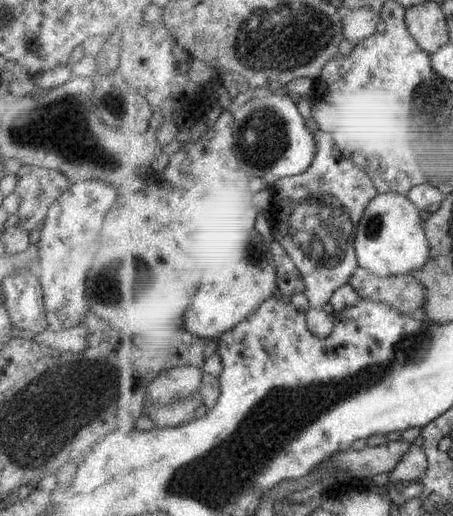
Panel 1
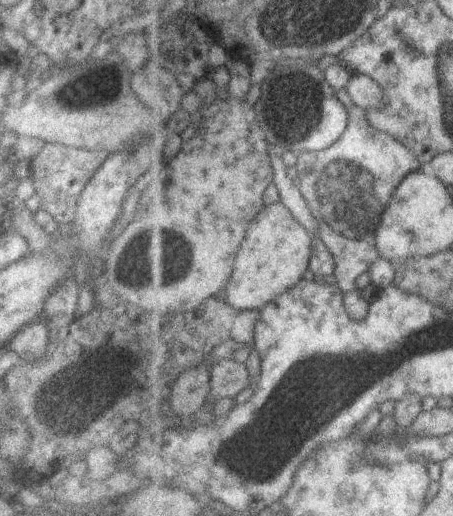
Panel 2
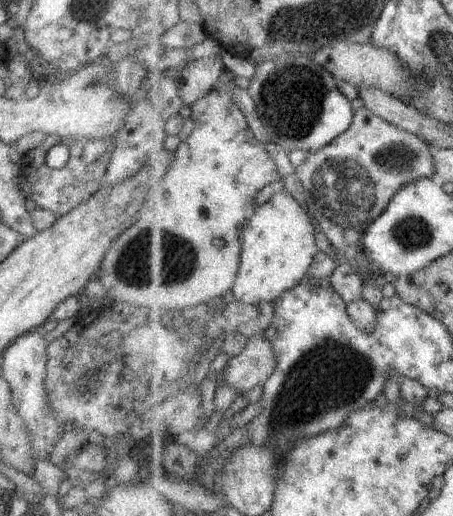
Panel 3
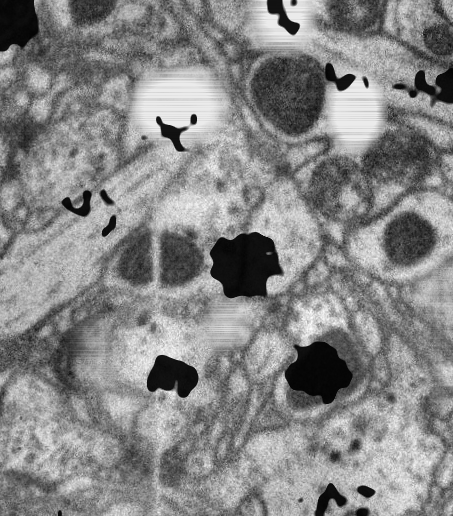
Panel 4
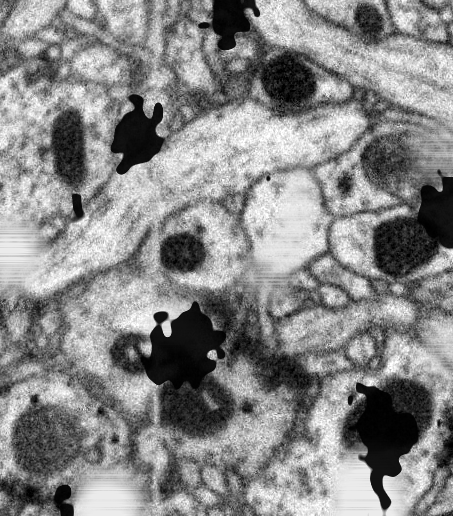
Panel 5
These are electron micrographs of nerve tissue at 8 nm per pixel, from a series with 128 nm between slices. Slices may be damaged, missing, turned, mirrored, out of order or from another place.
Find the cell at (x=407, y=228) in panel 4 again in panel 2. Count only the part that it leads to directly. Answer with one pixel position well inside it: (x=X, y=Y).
(x=423, y=220)

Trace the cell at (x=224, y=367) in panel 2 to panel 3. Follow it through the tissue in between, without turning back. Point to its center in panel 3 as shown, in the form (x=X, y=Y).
(x=253, y=367)

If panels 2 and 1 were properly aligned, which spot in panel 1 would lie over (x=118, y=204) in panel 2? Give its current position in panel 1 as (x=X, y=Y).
(x=91, y=225)

